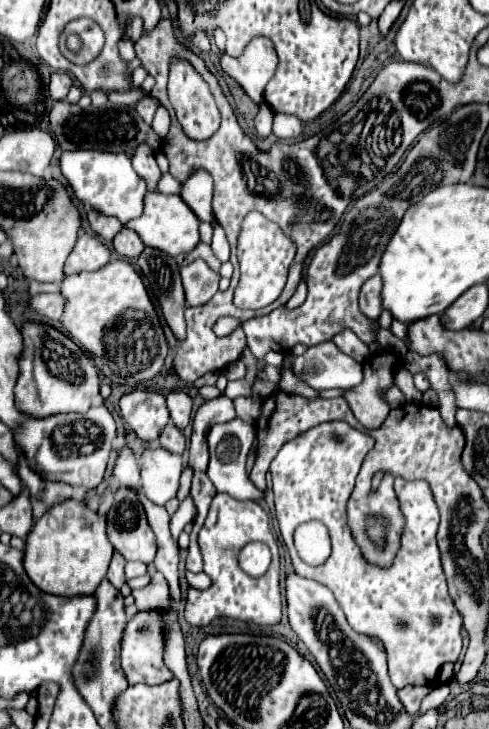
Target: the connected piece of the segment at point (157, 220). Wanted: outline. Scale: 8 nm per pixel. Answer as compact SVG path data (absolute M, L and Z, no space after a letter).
M158 190L148 192L148 196L144 198L142 216L130 220L126 226L132 228L134 232L138 232L138 236L142 238L142 242L146 246L158 248L170 256L188 254L196 248L196 244L200 244L200 234L198 234L200 220L178 194L162 194Z

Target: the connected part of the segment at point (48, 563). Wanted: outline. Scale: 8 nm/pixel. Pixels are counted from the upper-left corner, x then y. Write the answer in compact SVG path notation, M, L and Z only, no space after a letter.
M62 500L32 526L26 548L24 568L32 582L44 592L58 596L84 596L92 594L106 578L114 546L108 540L106 516L90 510L83 501Z

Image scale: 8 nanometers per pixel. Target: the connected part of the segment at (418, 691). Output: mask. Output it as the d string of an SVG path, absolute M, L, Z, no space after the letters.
M408 686L398 690L398 696L402 700L402 704L410 710L410 712L418 712L422 698L432 690L432 686Z

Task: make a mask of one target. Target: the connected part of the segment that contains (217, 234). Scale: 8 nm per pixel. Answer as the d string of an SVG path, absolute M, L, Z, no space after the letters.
M218 224L214 226L212 250L214 250L214 256L216 256L220 262L228 262L228 256L230 256L230 246L228 246L228 240L226 240L224 230L222 230Z

